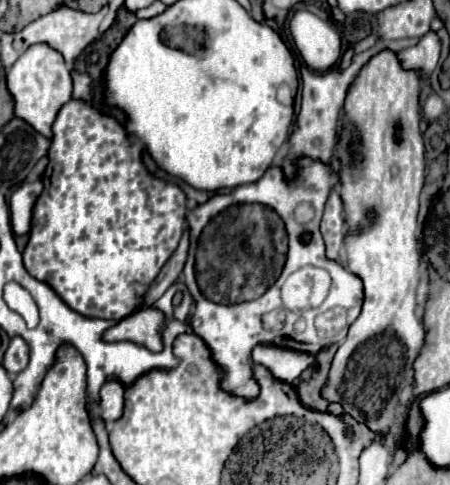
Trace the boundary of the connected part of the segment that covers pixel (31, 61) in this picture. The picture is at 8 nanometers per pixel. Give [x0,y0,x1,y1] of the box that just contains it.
[7,43,71,137]

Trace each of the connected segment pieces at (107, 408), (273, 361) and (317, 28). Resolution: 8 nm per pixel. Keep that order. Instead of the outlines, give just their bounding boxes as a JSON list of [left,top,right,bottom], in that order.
[[101,381,123,421],[251,345,311,384],[291,9,341,71]]

